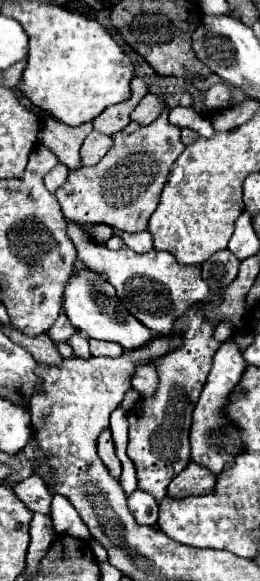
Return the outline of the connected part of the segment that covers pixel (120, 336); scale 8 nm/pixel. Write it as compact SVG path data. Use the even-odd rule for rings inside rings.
M81 268L77 274L71 276L69 284L65 286L65 298L63 298L63 310L69 316L71 324L89 338L97 338L97 340L109 340L109 342L117 342L121 344L125 350L135 350L141 348L145 344L149 344L155 334L149 332L149 328L145 328L141 322L135 320L135 316L131 316L127 312L127 308L121 304L121 300L117 300L115 288L105 282L99 274L91 272L89 268Z

